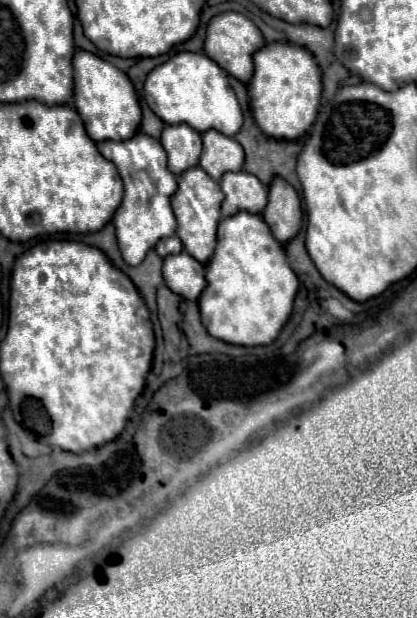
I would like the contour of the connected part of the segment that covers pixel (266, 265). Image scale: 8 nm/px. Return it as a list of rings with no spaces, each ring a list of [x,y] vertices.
[[[243,212],[231,218],[223,218],[219,222],[217,248],[213,258],[207,262],[207,290],[203,290],[199,298],[203,326],[213,338],[219,338],[229,344],[239,344],[239,346],[271,344],[279,336],[287,318],[291,316],[297,288],[299,288],[299,280],[287,264],[283,244],[273,238],[269,226],[263,222],[259,214]]]

